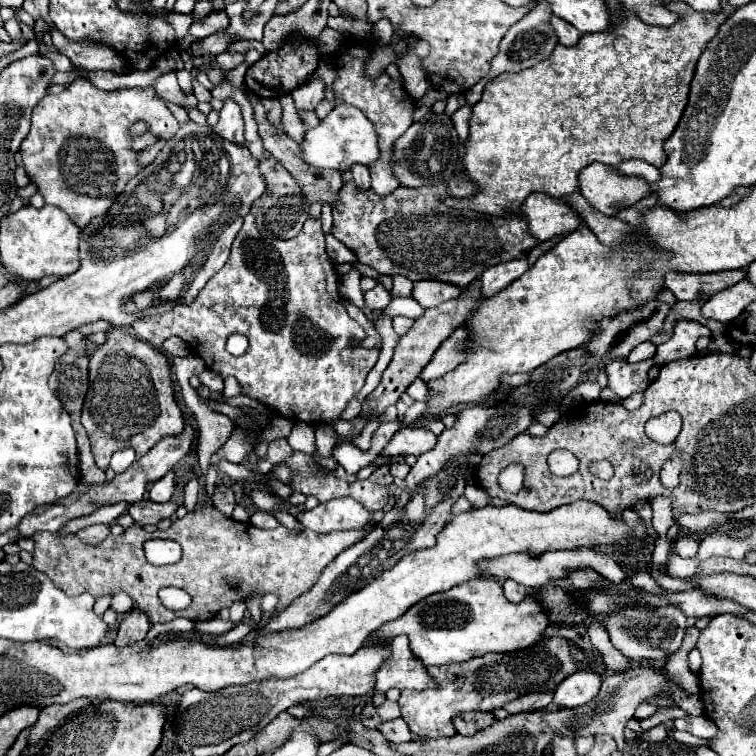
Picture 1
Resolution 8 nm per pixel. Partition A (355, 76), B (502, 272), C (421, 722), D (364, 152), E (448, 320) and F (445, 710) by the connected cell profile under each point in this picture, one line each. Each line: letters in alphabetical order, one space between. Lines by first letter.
A
B
C F
D
E

